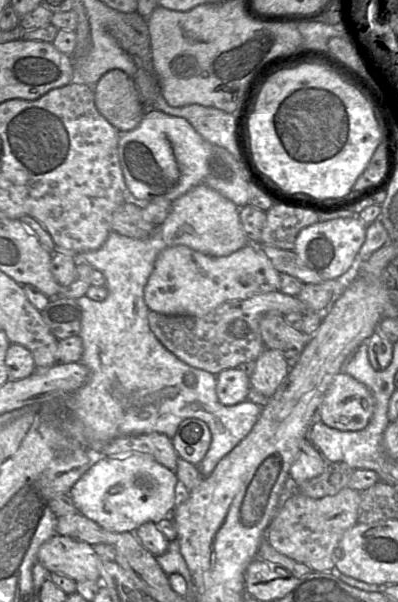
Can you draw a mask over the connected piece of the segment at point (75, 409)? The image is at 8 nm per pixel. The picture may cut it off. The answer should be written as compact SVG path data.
M198 185L172 202L169 214L160 225L155 225L150 237L135 239L111 232L99 249L75 255L80 262L86 262L103 273L108 296L100 302L87 296L75 299L82 310L79 336L83 341L84 352L81 363L89 369L89 379L76 392L51 401L64 402L72 415L78 417L86 427L86 438L108 442L119 436L157 432L172 439L183 420L198 418L209 426L212 434L210 448L197 465L201 475L206 478L219 461L250 433L263 407L249 400L232 406L223 405L216 393L216 375L186 364L156 338L148 324L150 310L144 301L145 285L157 256L165 248L181 245L211 257L223 257L244 248L248 243L240 223L239 207L208 186Z

